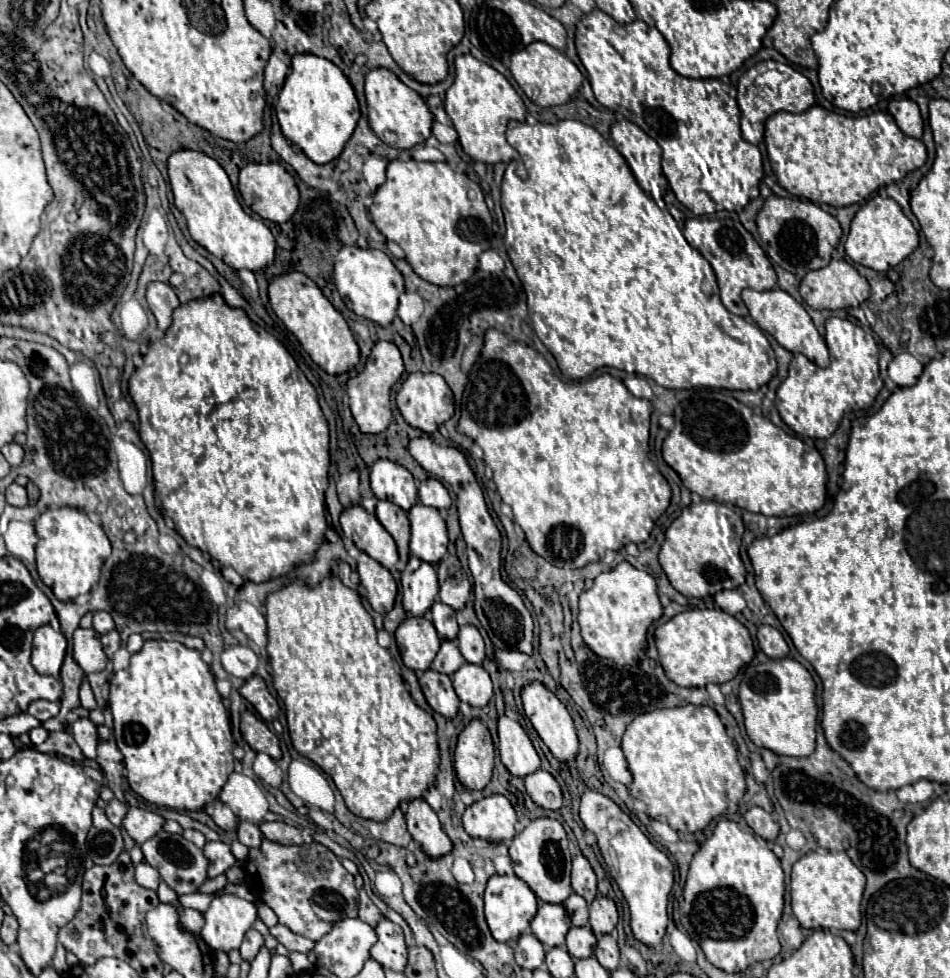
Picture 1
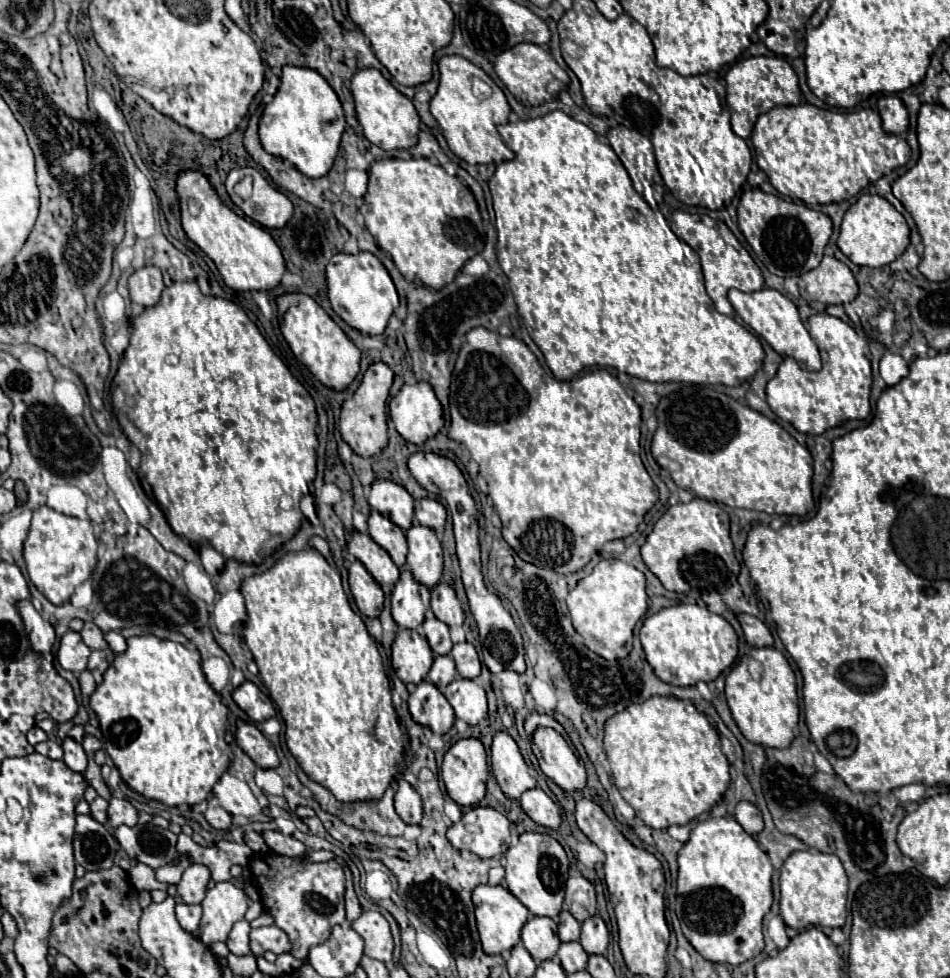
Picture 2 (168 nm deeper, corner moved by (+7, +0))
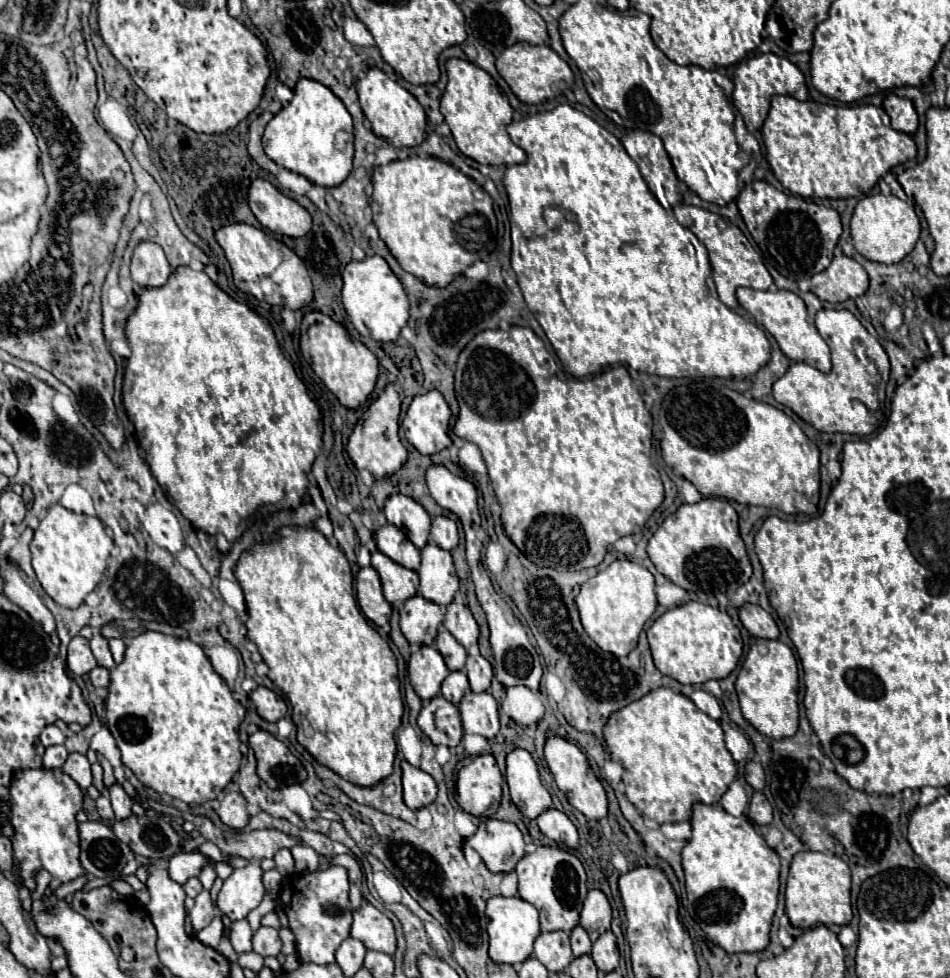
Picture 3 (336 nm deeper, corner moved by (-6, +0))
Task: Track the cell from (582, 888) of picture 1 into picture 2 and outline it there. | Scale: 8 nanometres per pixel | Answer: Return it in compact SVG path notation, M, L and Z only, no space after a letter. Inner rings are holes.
M574 873L570 875L566 883L566 899L564 909L572 913L572 917L578 923L584 923L586 917L596 915L596 891L590 881L586 881L582 875Z

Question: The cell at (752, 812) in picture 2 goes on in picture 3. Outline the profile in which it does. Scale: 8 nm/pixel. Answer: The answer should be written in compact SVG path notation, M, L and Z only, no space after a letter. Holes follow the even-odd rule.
M755 791L749 805L749 819L757 825L769 825L773 821L773 809L761 791Z

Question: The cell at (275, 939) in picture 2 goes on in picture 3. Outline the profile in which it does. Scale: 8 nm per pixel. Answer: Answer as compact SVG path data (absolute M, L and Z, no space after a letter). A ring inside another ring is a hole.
M259 927L255 931L255 935L253 935L253 951L255 953L259 953L261 957L269 957L269 955L277 957L277 955L281 955L281 949L283 949L283 943L275 929Z

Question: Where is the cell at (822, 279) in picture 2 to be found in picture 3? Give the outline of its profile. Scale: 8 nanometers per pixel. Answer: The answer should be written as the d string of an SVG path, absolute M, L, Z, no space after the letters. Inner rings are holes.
M839 253L833 257L831 265L825 271L813 275L811 279L811 291L821 301L829 303L841 303L847 299L861 297L867 289L867 271L855 259Z

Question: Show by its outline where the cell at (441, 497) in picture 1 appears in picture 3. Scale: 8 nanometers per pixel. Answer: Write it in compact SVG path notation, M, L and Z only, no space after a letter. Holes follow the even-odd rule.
M437 515L431 523L431 541L447 551L457 547L457 543L459 543L457 523L445 515Z

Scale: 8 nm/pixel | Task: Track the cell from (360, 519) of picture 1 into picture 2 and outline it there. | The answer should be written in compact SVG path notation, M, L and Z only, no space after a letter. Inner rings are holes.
M354 531L348 541L348 551L368 569L368 573L380 587L388 589L398 581L400 569L394 565L390 555L382 547L378 547L368 535Z

